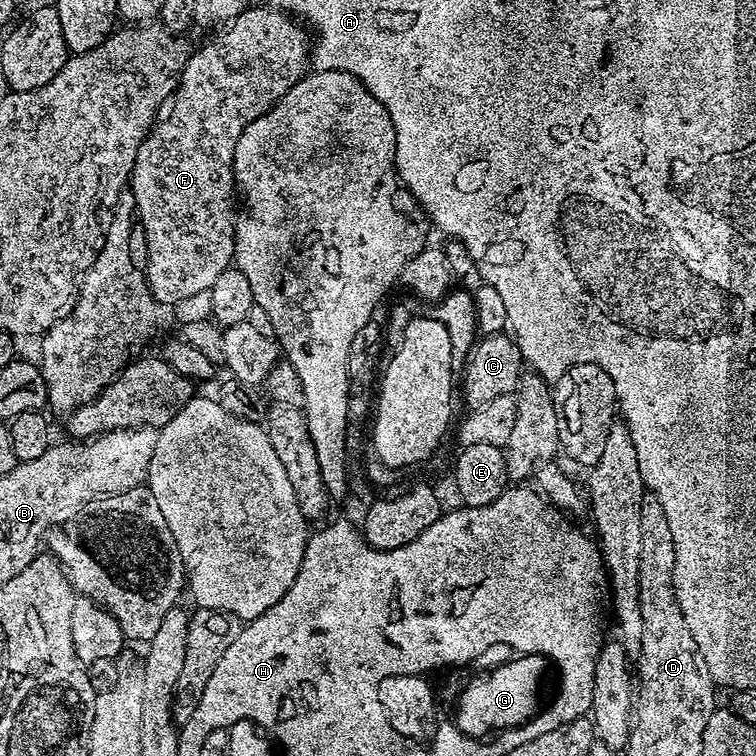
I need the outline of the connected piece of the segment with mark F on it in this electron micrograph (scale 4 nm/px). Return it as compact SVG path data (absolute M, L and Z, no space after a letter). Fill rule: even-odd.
M250 6L221 32L224 32L221 36L206 41L189 55L172 99L160 109L151 132L138 150L130 177L130 191L134 194L148 251L148 285L158 302L173 306L182 302L182 298L194 298L194 294L208 291L218 282L218 274L233 263L237 217L232 212L232 196L234 200L236 192L232 173L234 146L242 130L273 108L310 68L310 36L305 25L279 8Z

